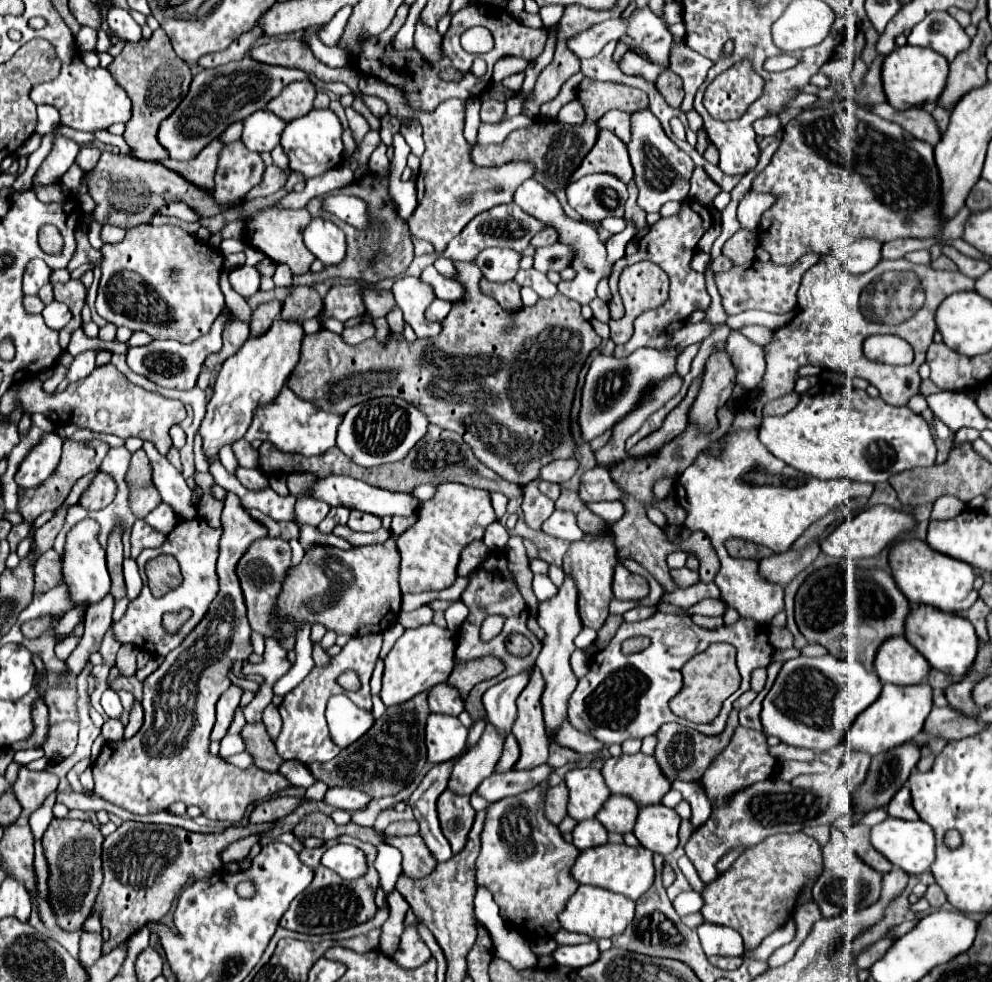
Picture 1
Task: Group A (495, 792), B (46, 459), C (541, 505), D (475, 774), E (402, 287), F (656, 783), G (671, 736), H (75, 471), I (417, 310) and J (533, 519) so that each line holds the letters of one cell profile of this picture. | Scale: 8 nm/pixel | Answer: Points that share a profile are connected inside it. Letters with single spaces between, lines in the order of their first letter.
A
B
C J
D
E I
F
G
H

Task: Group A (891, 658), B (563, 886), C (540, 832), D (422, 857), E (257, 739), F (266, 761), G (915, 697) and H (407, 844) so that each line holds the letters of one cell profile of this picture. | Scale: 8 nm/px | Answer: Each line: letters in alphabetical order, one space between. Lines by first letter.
A
B C
D H
E F
G

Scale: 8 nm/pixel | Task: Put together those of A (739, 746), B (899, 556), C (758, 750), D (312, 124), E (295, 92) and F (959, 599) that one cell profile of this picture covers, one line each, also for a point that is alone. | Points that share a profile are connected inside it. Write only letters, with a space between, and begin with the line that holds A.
A C
B F
D
E

